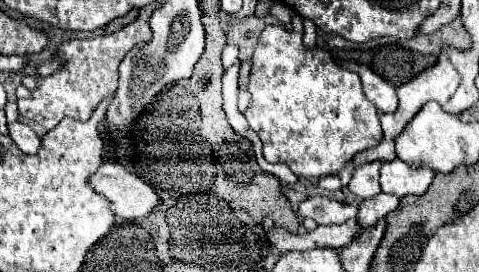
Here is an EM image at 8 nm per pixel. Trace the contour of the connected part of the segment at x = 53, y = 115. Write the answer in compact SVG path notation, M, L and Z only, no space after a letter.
M134 20L132 24L124 26L122 30L102 36L102 38L92 38L92 40L70 40L64 42L58 50L56 56L66 58L66 66L50 76L40 78L40 88L32 92L32 98L28 100L18 100L18 110L20 116L40 122L44 128L54 128L62 118L70 116L74 120L86 122L90 120L92 112L98 108L98 104L112 96L118 88L118 66L122 58L138 44L151 40L152 31L148 22L144 20Z

